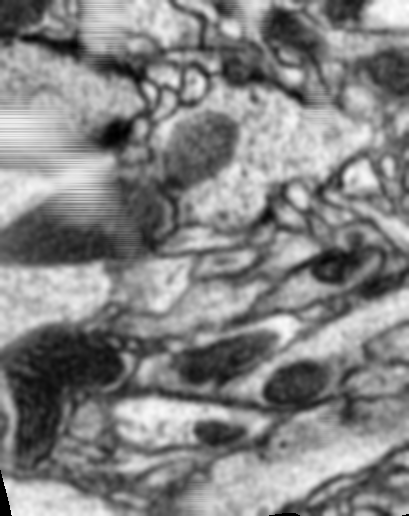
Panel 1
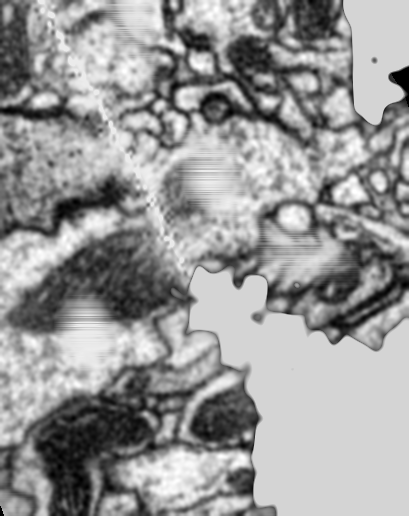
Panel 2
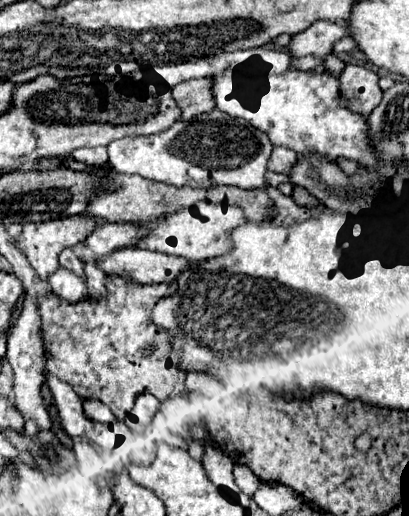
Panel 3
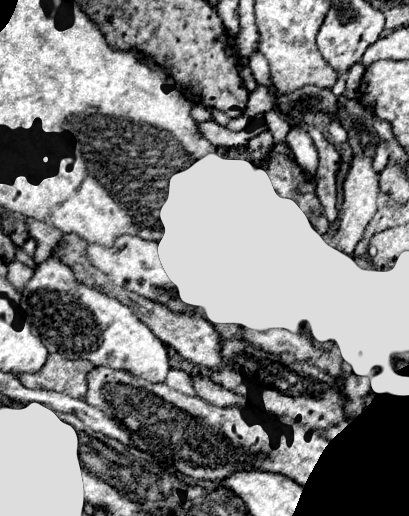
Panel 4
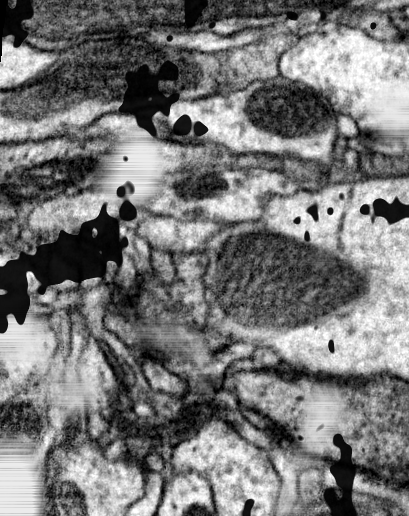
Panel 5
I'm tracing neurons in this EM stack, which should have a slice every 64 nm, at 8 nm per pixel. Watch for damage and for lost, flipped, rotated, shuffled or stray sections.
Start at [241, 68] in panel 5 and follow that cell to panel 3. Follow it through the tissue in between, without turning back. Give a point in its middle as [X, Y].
[196, 97]

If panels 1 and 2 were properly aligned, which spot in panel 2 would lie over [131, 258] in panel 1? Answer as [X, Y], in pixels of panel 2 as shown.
[142, 316]

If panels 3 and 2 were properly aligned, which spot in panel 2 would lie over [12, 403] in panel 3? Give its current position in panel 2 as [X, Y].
[295, 82]

